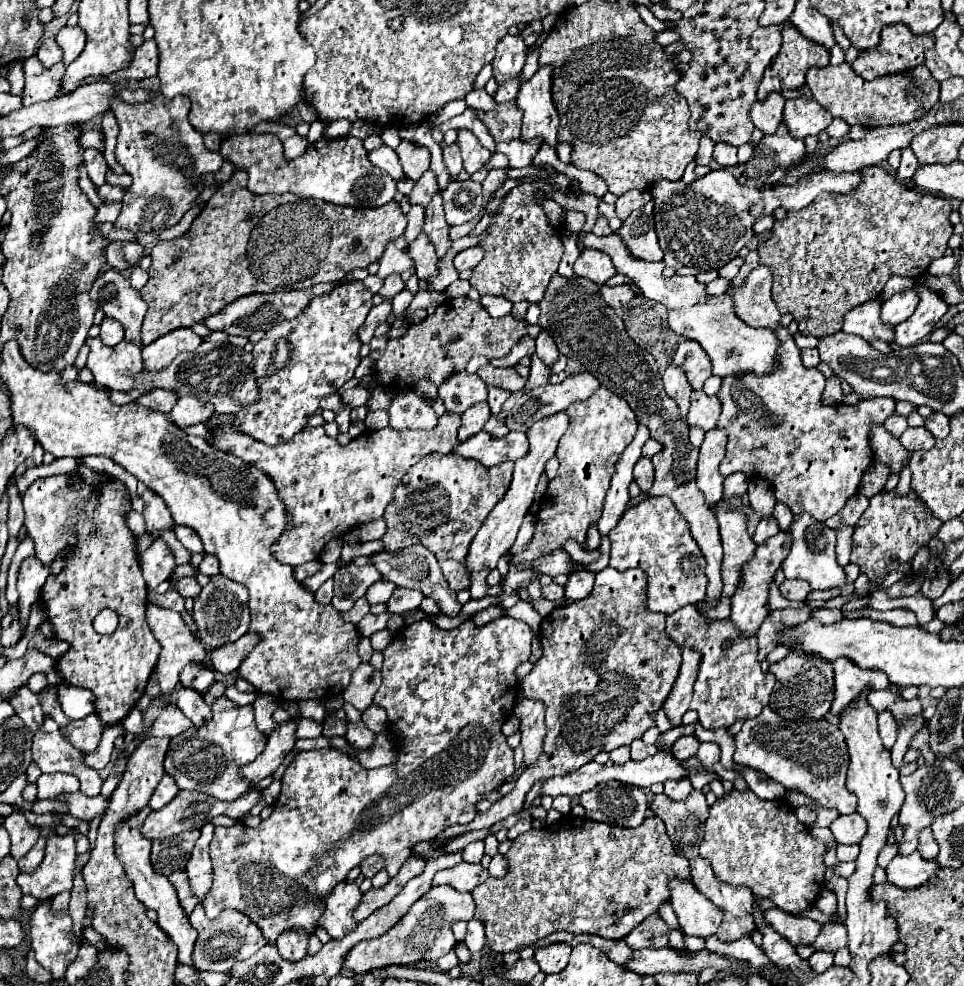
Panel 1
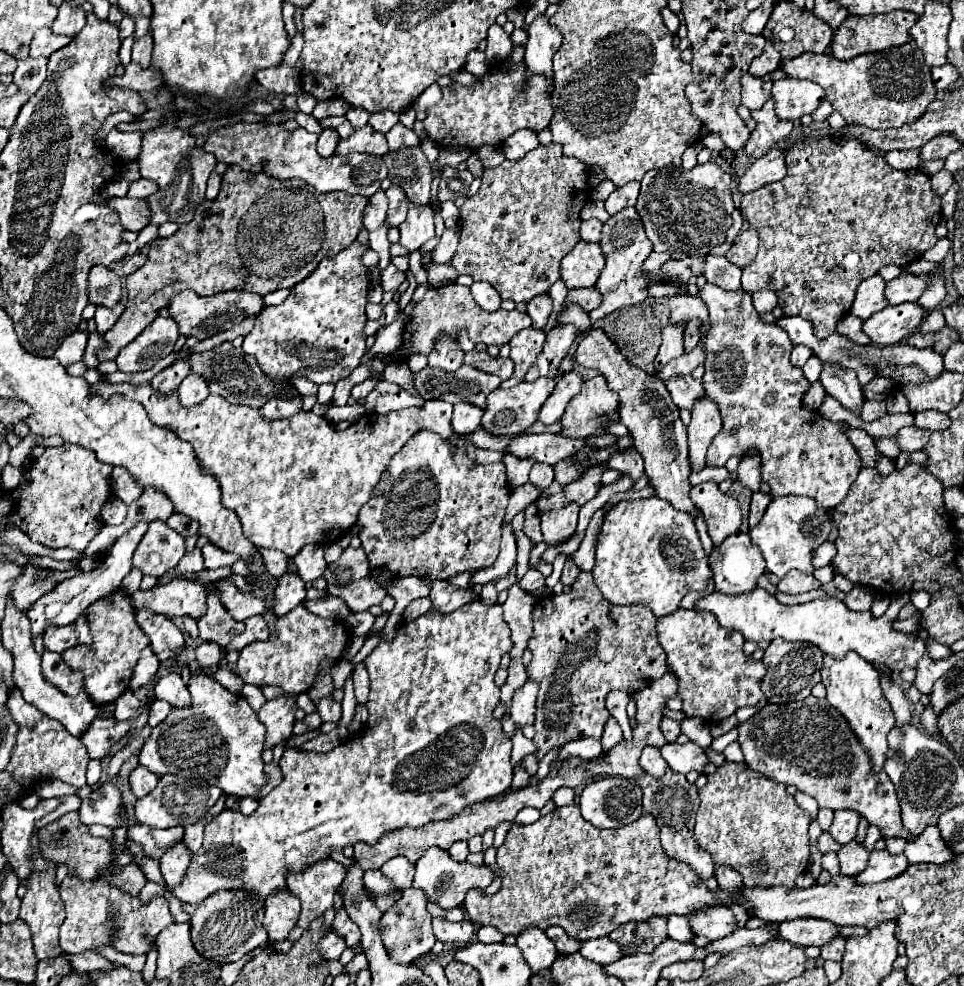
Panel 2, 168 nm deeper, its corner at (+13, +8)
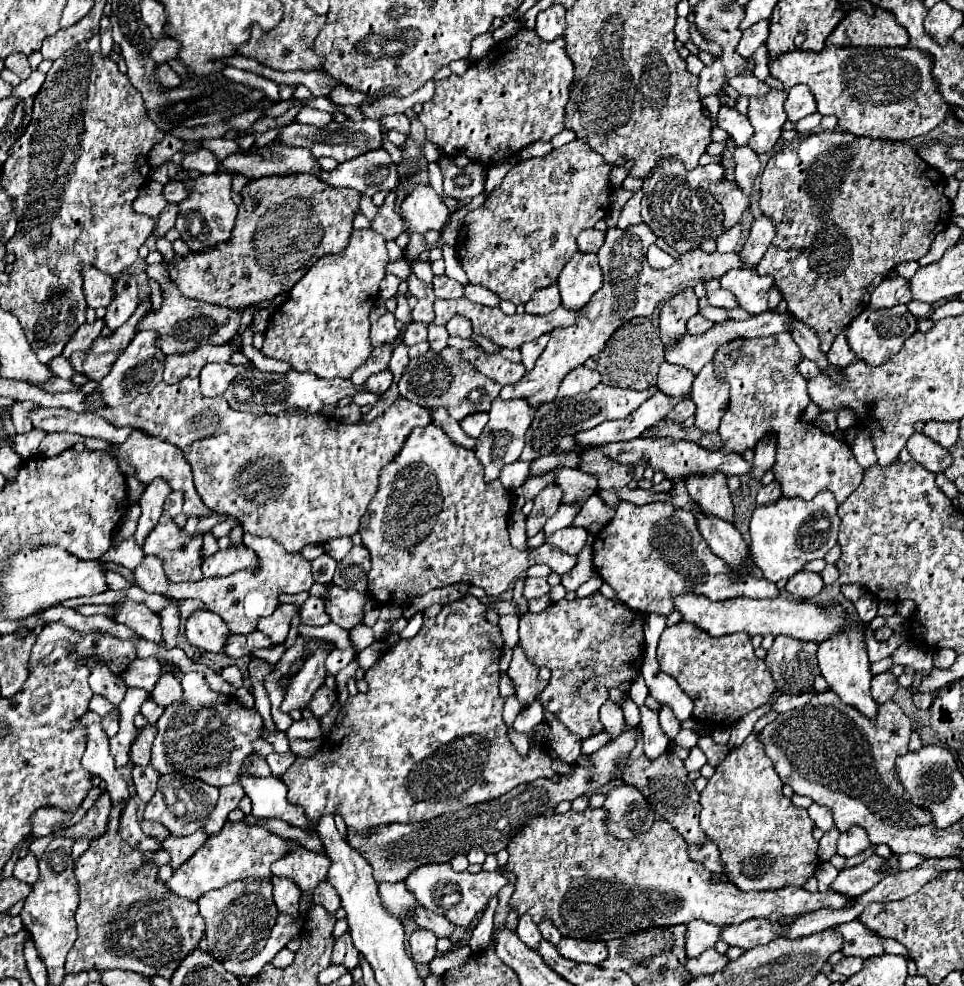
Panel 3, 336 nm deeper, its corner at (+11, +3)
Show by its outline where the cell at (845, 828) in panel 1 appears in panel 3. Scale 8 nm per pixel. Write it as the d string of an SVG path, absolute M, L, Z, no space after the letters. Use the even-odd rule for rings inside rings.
M851 827L849 831L841 833L837 839L837 853L843 857L855 857L863 853L871 841L867 839L867 833L861 827Z

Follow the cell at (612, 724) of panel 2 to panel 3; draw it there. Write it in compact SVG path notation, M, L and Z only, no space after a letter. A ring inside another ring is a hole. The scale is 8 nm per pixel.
M607 699L607 701L603 703L601 711L599 711L599 717L601 717L601 723L603 723L605 731L607 731L611 737L617 737L617 735L621 733L623 725L625 725L625 719L623 719L621 707L619 707L615 701Z

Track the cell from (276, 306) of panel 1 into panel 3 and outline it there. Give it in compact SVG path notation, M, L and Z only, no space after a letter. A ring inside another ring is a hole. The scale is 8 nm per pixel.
M161 263L161 265L147 265L145 271L147 271L147 275L151 275L159 283L163 283L161 285L163 303L161 303L161 311L147 311L139 319L137 331L145 331L145 329L155 331L157 347L165 355L179 353L179 351L191 351L191 347L199 347L199 345L223 345L223 343L231 341L237 335L239 311L229 309L229 307L215 307L211 303L195 301L195 299L189 299L189 297L181 295L177 285L171 281L169 269L165 267L165 263Z

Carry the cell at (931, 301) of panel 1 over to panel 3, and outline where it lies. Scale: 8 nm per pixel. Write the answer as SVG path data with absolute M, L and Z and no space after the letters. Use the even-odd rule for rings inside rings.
M895 305L891 309L871 309L867 307L859 317L851 321L845 331L847 343L859 361L865 361L871 367L877 367L899 353L905 339L917 331L917 319L907 311L905 305Z

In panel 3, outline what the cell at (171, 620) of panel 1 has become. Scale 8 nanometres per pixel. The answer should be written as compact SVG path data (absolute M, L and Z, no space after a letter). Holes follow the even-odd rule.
M235 665L225 667L225 669L221 671L221 677L223 677L225 681L229 681L233 687L243 687L243 673L241 673L241 669L235 667Z

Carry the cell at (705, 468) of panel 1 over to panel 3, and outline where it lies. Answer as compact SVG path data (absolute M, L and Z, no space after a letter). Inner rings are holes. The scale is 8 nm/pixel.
M713 361L695 377L691 399L697 405L695 427L701 431L717 431L721 417L729 407L729 383L725 379L717 379Z

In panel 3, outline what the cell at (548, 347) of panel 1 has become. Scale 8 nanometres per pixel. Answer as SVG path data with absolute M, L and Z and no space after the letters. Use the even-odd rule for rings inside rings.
M557 285L539 289L531 295L531 299L525 303L525 311L527 313L535 313L535 315L547 315L551 311L555 311L561 305L561 295Z

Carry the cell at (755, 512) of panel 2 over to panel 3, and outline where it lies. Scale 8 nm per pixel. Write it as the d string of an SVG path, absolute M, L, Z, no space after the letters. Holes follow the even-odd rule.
M771 481L769 485L763 485L761 487L761 491L757 495L757 505L759 503L773 503L779 497L781 497L781 485L775 483L775 481Z

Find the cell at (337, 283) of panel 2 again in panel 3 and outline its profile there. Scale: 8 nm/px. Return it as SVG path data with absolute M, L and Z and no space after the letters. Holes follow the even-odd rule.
M353 229L347 249L339 255L325 255L319 259L289 291L289 299L273 313L273 319L265 333L265 343L261 351L271 359L285 359L293 369L311 371L321 379L349 379L355 367L367 361L371 355L371 339L369 339L369 311L377 303L379 297L379 281L385 277L385 267L389 263L387 247L383 235L373 229Z

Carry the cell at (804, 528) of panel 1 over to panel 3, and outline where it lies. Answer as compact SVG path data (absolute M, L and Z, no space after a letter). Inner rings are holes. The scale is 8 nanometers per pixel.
M821 491L811 501L781 497L771 505L759 505L751 517L751 557L755 567L761 569L763 579L773 583L779 579L791 579L807 561L823 559L825 553L837 545L841 523L837 507L839 503L831 491Z

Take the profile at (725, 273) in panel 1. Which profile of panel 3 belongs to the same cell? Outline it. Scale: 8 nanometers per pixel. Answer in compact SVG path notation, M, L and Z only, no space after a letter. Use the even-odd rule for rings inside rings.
M731 269L719 281L723 289L729 289L737 297L739 305L749 315L759 315L769 309L767 299L769 299L769 289L775 283L773 277L759 275L753 269Z

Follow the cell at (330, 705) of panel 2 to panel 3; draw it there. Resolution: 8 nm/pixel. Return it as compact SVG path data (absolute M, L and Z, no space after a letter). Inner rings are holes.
M321 685L321 687L317 689L317 693L311 697L311 701L307 703L307 709L309 709L315 717L323 717L323 715L331 709L333 701L335 701L333 691L331 691L329 687Z

